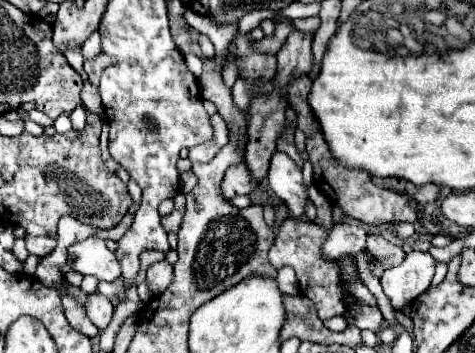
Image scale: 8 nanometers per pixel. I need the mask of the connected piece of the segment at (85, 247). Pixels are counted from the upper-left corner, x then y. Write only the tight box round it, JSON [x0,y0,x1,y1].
[68,234,120,280]

